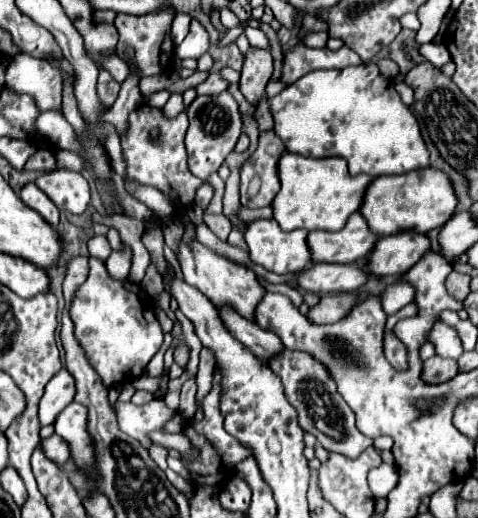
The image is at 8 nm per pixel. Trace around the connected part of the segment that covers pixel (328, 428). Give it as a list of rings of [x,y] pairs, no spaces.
[[[285,349],[285,351],[281,351],[281,355],[277,355],[277,359],[269,359],[267,367],[275,375],[281,377],[285,397],[295,407],[301,427],[307,433],[315,435],[317,441],[327,451],[335,451],[335,453],[341,453],[347,457],[357,457],[361,451],[365,451],[365,447],[373,445],[373,439],[365,437],[355,427],[353,411],[349,409],[345,399],[339,395],[337,385],[333,383],[329,371],[325,371],[325,367],[321,367],[321,363],[317,363],[317,359],[313,359],[313,355],[309,355],[307,351]]]

